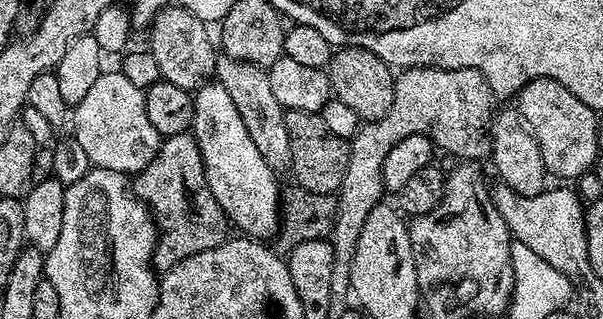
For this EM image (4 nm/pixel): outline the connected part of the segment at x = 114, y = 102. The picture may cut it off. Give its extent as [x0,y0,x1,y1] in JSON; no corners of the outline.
[73,72,161,176]

